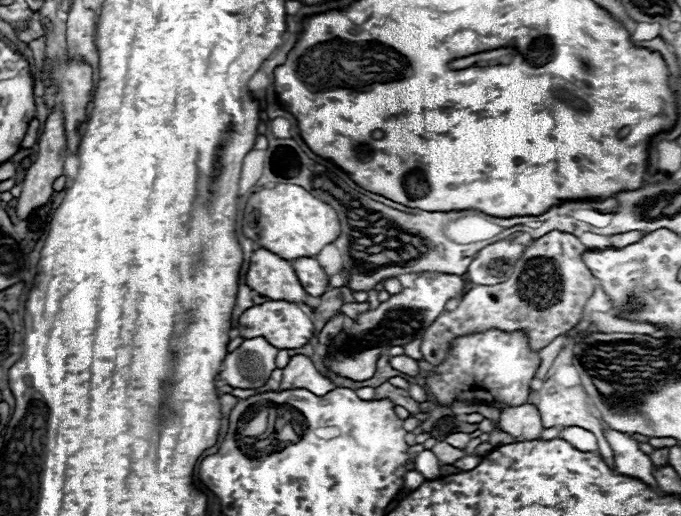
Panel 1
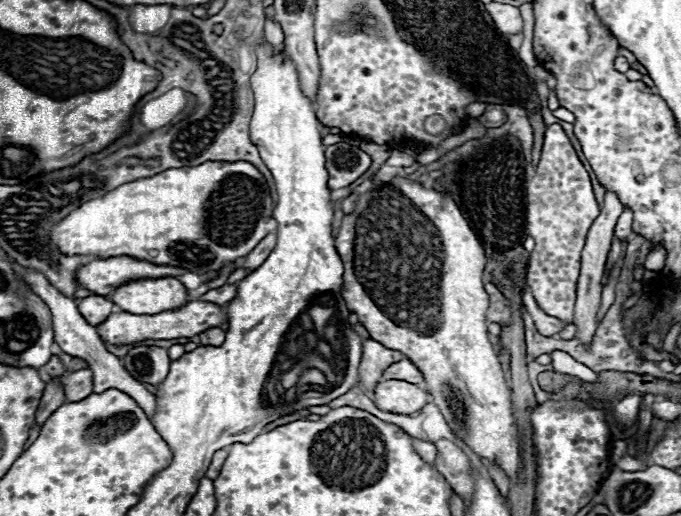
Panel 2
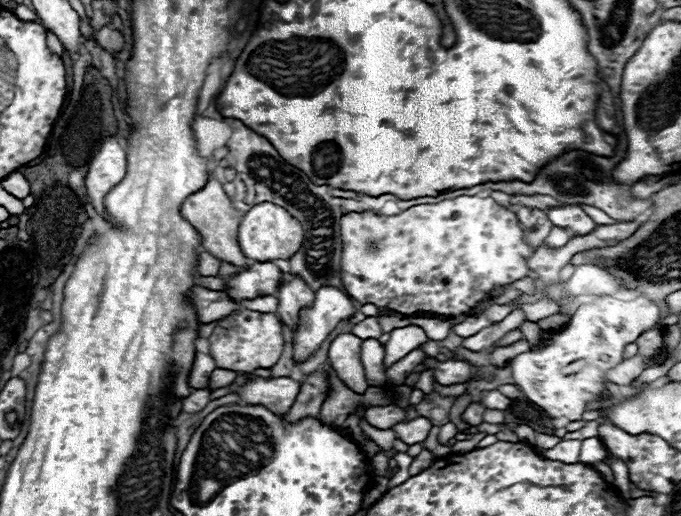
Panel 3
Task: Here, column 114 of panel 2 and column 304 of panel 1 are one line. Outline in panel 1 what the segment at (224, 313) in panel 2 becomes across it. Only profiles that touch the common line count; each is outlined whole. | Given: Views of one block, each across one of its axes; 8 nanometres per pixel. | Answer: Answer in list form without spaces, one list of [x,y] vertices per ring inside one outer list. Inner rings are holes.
[[[268,300],[264,304],[252,306],[250,310],[246,310],[240,316],[240,326],[236,328],[236,334],[240,334],[242,338],[256,338],[262,336],[266,338],[272,346],[276,348],[300,348],[304,344],[310,342],[310,338],[314,336],[314,324],[312,320],[300,310],[298,304],[290,304],[290,302],[282,302],[282,300]]]

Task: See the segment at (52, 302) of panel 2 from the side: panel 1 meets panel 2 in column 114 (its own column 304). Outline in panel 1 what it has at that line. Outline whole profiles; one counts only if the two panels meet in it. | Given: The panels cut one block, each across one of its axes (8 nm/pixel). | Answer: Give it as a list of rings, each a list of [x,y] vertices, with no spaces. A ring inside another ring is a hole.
[[[294,356],[288,366],[284,368],[284,376],[278,390],[292,390],[292,388],[306,388],[316,396],[324,396],[334,390],[330,378],[322,376],[308,356]]]

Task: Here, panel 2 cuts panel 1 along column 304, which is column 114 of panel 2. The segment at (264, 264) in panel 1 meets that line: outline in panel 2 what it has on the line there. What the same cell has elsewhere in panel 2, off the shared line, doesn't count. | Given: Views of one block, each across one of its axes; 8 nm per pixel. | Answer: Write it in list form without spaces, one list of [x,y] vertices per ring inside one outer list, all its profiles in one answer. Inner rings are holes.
[[[176,278],[138,280],[114,290],[112,300],[124,312],[156,314],[172,308],[182,308],[188,302],[188,290]]]

